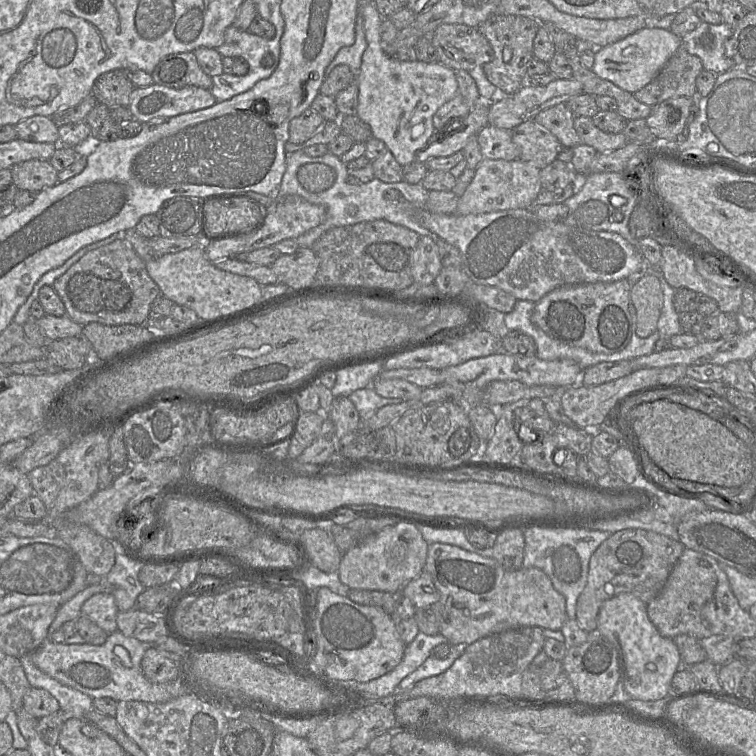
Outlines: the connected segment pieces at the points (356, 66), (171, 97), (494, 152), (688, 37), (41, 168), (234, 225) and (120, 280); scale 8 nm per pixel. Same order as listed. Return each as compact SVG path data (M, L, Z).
M359 7L358 15L355 22L355 41L351 46L343 47L337 52L334 59L325 69L325 78L336 66L347 65L350 68L351 72L355 75L356 82L356 77L359 73L362 63L362 56L366 47L367 41L365 38L363 17L360 14Z
M153 83L135 87L129 109L134 119L141 123L157 117L173 117L208 108L216 103L209 89L197 86L170 88Z
M486 125L477 134L481 154L488 159L514 160L519 148L512 141L511 130Z
M701 22L696 29L681 37L682 46L701 59L705 70L721 74L735 67L734 61L725 53L725 41L732 33L733 29L724 22Z
M46 159L27 160L11 168L12 183L19 190L39 192L58 182L58 171Z
M245 197L209 200L202 208L204 227L210 235L243 230L260 219L257 203Z
M123 238L86 253L55 280L53 288L65 306L66 315L82 326L91 322L108 326L144 325L153 301L161 295L147 272L146 262Z

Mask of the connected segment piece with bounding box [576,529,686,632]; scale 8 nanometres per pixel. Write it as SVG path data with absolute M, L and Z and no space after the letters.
M624 529L612 533L592 554L587 583L578 597L576 620L581 629L597 629L598 614L604 601L621 593L631 593L648 604L656 598L686 547L665 535L643 530Z

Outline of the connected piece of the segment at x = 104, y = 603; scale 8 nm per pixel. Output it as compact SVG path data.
M96 593L88 598L81 607L81 615L88 617L107 634L118 630L118 608L112 593Z

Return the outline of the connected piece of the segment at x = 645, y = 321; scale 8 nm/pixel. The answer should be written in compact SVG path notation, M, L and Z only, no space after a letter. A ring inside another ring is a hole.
M647 273L631 286L630 300L637 314L636 332L639 337L646 338L657 330L663 307L663 291L659 279Z

